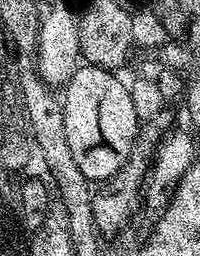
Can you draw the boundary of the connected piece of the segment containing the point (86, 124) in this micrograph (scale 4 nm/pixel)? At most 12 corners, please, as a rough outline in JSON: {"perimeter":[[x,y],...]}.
{"perimeter":[[81,64],[63,86],[67,142],[93,184],[139,123],[128,85]]}

